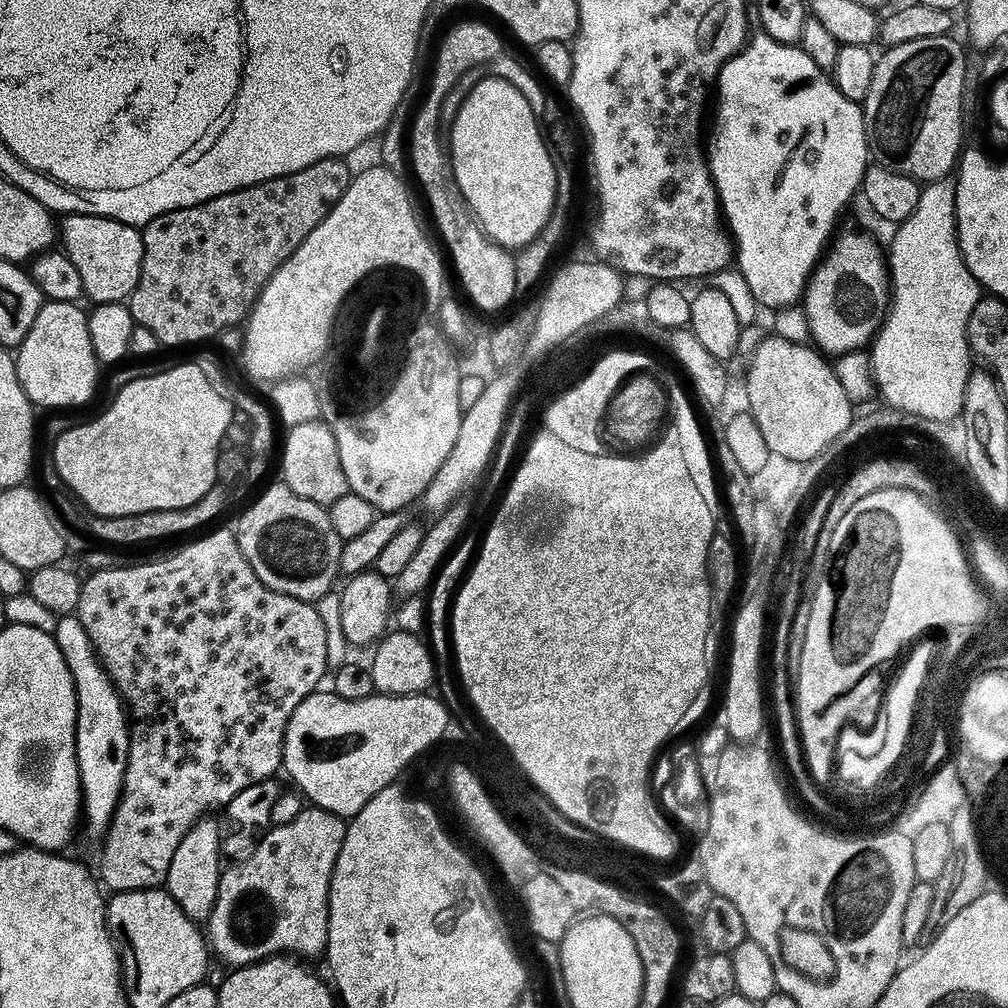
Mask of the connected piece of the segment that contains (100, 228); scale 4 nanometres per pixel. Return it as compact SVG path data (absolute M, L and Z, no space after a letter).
M65 215L64 221L58 224L58 240L62 245L64 255L74 262L74 270L78 270L78 278L82 278L84 296L92 299L93 305L119 304L127 301L132 295L134 286L140 277L142 270L142 258L144 257L144 238L139 227L123 224L120 220L112 220L110 217L90 215Z

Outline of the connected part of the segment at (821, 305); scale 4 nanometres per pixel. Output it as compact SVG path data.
M837 231L833 235L820 263L812 270L808 285L804 287L802 313L808 323L808 335L811 343L821 353L833 352L833 357L844 355L856 349L863 349L875 337L884 321L890 301L889 267L886 252L878 241L864 232Z

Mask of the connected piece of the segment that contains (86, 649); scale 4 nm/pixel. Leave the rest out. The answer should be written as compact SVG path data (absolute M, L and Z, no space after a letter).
M64 614L57 620L60 621L54 627L56 645L76 684L76 757L80 766L82 824L88 827L90 835L99 837L112 821L124 786L130 728L120 693L108 679L108 671L96 655L80 619L75 614Z

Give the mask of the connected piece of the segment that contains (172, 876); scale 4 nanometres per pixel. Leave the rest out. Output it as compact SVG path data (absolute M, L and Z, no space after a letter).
M201 818L196 825L178 842L174 858L170 858L170 870L166 890L178 902L178 906L191 920L207 921L218 894L218 882L222 871L220 864L220 824L216 820Z

